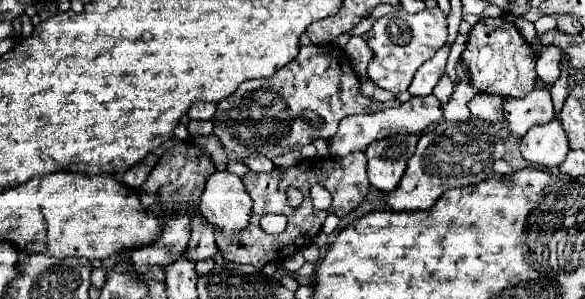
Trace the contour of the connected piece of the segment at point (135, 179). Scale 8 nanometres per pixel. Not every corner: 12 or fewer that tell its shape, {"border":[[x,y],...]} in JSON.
{"border":[[139,166],[123,174],[123,186],[137,190],[149,172]]}

